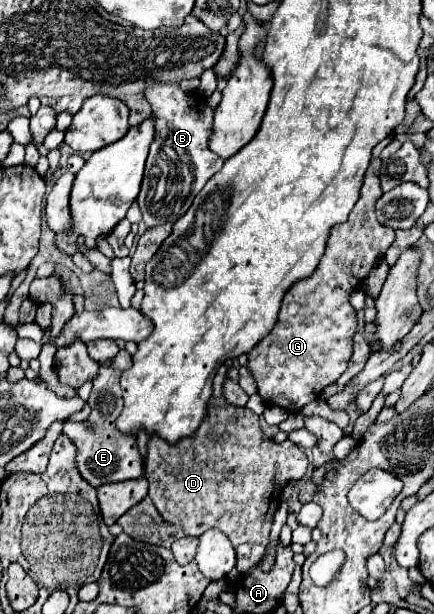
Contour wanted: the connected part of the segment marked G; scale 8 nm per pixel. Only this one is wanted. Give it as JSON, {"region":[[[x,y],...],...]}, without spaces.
{"region":[[[379,158],[369,164],[361,186],[361,196],[351,210],[349,220],[331,228],[319,266],[309,278],[303,278],[289,288],[281,302],[275,328],[249,352],[247,366],[257,382],[257,392],[269,406],[299,412],[347,368],[353,346],[351,338],[357,332],[357,318],[355,308],[349,304],[349,292],[361,286],[377,258],[381,258],[395,240],[395,232],[379,224],[375,218],[375,204],[383,194],[379,188],[379,168]]]}

